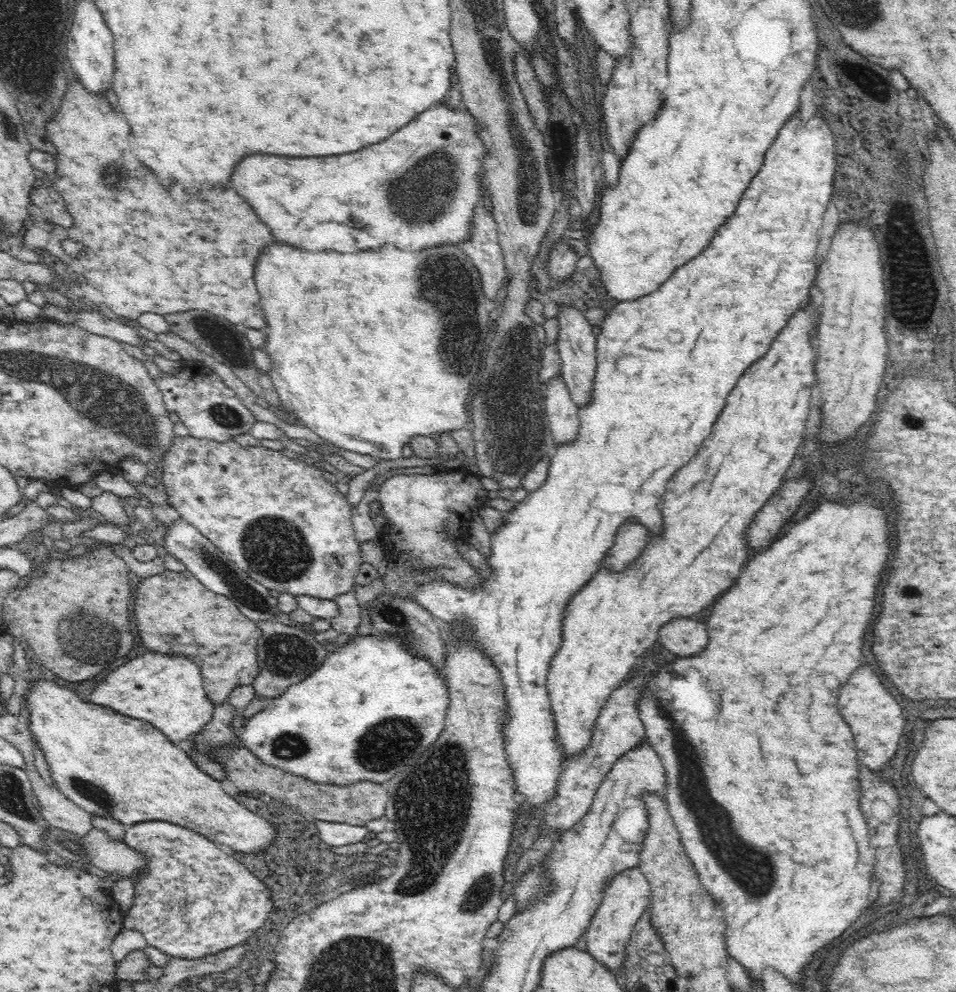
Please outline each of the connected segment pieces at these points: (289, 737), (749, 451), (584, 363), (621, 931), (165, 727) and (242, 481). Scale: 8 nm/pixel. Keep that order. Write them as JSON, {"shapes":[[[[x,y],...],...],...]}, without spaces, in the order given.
{"shapes":[[[[373,633],[367,636],[356,636],[346,645],[338,648],[337,651],[327,653],[322,666],[314,674],[310,674],[306,680],[300,682],[300,685],[292,686],[285,694],[272,699],[272,702],[268,702],[266,710],[262,714],[258,714],[244,728],[244,734],[242,734],[240,741],[266,763],[292,774],[304,776],[314,782],[351,785],[361,780],[369,780],[378,784],[385,784],[402,772],[402,766],[406,766],[406,760],[416,756],[418,750],[420,750],[420,754],[426,754],[438,742],[438,736],[442,736],[442,728],[446,728],[446,708],[450,708],[450,692],[449,682],[446,681],[446,677],[440,672],[440,669],[434,667],[434,663],[430,663],[430,659],[420,658],[418,653],[415,652],[415,648],[412,650],[400,635]]],[[[809,307],[798,312],[772,344],[770,354],[746,372],[728,398],[720,420],[714,422],[714,432],[700,446],[698,456],[668,482],[660,502],[663,531],[651,534],[639,558],[622,572],[598,572],[569,600],[563,620],[562,644],[553,656],[547,674],[558,734],[568,754],[581,752],[590,744],[596,720],[614,688],[638,664],[636,660],[656,646],[661,627],[678,617],[691,618],[704,612],[736,584],[732,580],[738,580],[742,568],[746,568],[744,564],[750,562],[752,556],[748,554],[750,544],[746,544],[746,528],[750,528],[750,520],[758,516],[758,508],[762,509],[766,500],[778,492],[782,478],[788,474],[804,442],[815,382],[812,330],[816,324],[812,321],[812,313]]],[[[564,304],[559,306],[557,320],[559,333],[556,345],[562,359],[560,374],[564,377],[564,381],[568,383],[568,389],[572,393],[574,403],[582,407],[592,398],[597,366],[597,337],[594,336],[593,325],[588,321],[584,311],[574,307],[574,305]]],[[[642,871],[619,872],[605,884],[598,910],[592,916],[588,930],[585,930],[588,953],[594,955],[596,961],[602,963],[607,970],[614,971],[616,975],[622,973],[624,948],[627,948],[638,920],[646,914],[646,908],[650,908],[650,894],[650,883]]],[[[162,652],[144,654],[114,670],[110,676],[106,676],[98,690],[94,690],[90,700],[94,704],[150,723],[166,734],[175,745],[198,734],[212,720],[218,705],[207,696],[202,674],[190,657],[166,656]]],[[[175,435],[171,441],[170,450],[160,461],[162,468],[163,485],[161,488],[166,490],[173,508],[180,512],[186,522],[194,525],[206,539],[210,539],[214,546],[219,549],[224,556],[231,561],[239,570],[247,572],[250,579],[256,580],[269,590],[276,590],[281,593],[288,593],[296,596],[310,596],[319,599],[328,599],[334,601],[339,595],[349,592],[355,584],[355,578],[359,574],[363,564],[363,554],[361,546],[356,540],[354,525],[352,525],[352,512],[345,494],[340,493],[334,483],[330,483],[322,475],[322,471],[315,467],[308,466],[298,459],[289,459],[282,455],[280,451],[266,449],[259,444],[252,447],[240,446],[233,440],[223,441],[222,443],[194,438],[192,436],[180,437]]]]}

